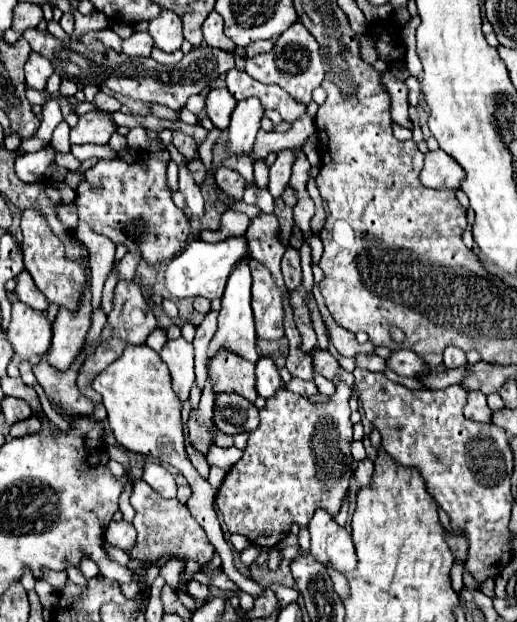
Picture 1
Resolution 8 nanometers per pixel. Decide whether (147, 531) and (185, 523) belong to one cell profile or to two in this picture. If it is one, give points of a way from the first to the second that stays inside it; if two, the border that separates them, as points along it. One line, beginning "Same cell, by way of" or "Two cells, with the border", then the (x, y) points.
Same cell, by way of (166, 533)

